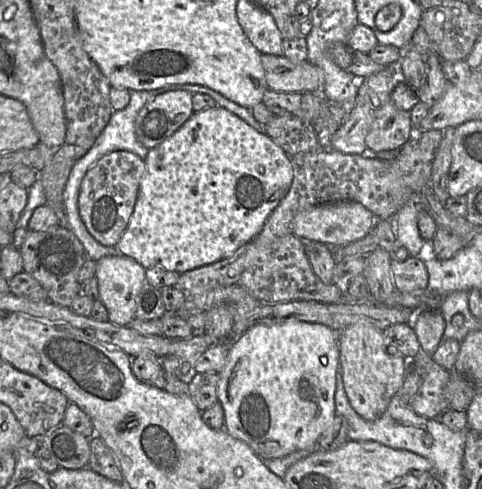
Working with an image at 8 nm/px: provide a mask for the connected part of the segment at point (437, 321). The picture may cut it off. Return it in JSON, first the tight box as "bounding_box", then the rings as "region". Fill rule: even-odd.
{"bounding_box":[414,310,445,355],"region":[[[424,310],[415,317],[414,331],[421,350],[431,355],[441,341],[445,330],[445,320],[438,310]]]}

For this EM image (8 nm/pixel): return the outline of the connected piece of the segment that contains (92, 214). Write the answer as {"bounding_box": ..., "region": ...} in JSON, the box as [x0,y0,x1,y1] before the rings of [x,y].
{"bounding_box":[78,151,145,246],"region":[[[113,151],[85,174],[78,198],[79,214],[89,233],[103,246],[115,246],[127,228],[137,200],[145,163],[129,151]]]}

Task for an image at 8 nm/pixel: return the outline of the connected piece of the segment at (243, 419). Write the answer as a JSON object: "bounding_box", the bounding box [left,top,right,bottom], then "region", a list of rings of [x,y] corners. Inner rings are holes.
{"bounding_box":[217,320,339,460],"region":[[[290,320],[275,325],[255,325],[233,340],[227,362],[218,373],[217,397],[224,410],[224,429],[234,438],[245,442],[262,460],[318,447],[319,437],[336,416],[339,332],[319,323]]]}

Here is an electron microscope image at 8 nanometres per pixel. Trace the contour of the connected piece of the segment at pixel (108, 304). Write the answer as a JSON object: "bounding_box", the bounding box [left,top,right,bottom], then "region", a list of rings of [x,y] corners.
{"bounding_box":[96,255,146,326],"region":[[[125,255],[104,256],[96,264],[99,299],[107,310],[108,321],[119,326],[128,326],[135,317],[137,296],[146,283],[146,268]]]}

